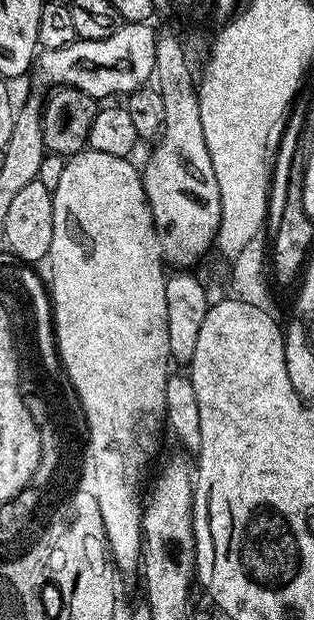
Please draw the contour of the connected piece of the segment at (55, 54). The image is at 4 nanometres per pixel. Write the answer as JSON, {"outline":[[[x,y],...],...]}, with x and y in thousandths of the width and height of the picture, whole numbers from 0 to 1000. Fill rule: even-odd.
{"outline":[[[395,34],[389,42],[360,52],[360,58],[334,58],[334,65],[271,65],[252,61],[232,71],[207,71],[204,77],[137,81],[115,95],[105,119],[111,126],[150,140],[239,139],[274,152],[312,155],[341,161],[350,152],[408,155],[465,140],[484,131],[494,116],[494,92],[500,90],[500,48],[490,40],[465,35],[430,37]]]}

